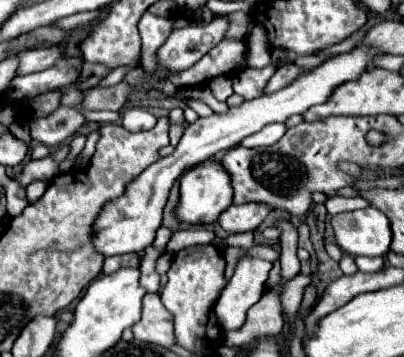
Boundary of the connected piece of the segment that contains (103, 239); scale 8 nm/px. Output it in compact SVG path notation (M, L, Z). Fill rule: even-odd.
M365 45L355 47L349 53L327 59L325 63L315 67L311 73L295 79L291 85L287 85L285 89L281 89L277 93L261 95L257 99L245 101L239 107L229 107L225 113L213 113L209 117L199 117L197 121L193 121L185 129L185 133L179 139L179 145L175 147L175 151L169 157L163 157L155 165L149 165L139 177L135 177L127 185L125 193L119 199L107 201L103 205L97 221L93 223L91 241L93 241L95 251L103 253L105 257L111 257L111 255L143 251L145 247L149 247L155 239L155 231L161 227L163 207L165 207L171 187L179 175L183 175L187 169L191 169L199 163L205 163L209 157L217 155L219 151L227 151L227 149L239 145L247 135L257 133L265 125L283 123L287 117L303 113L311 105L323 103L337 85L357 79L367 67L371 67L373 55L381 55L381 53L377 49L371 49Z

